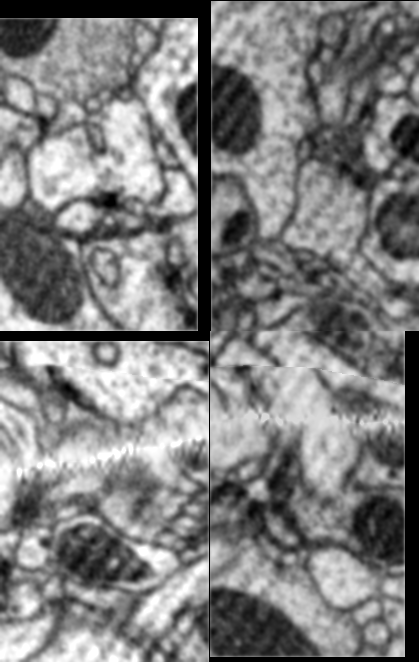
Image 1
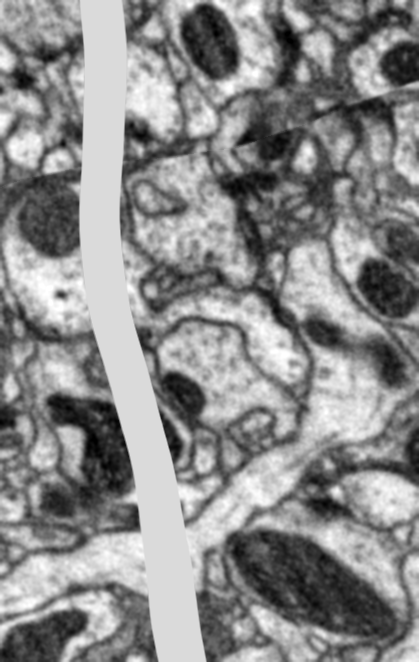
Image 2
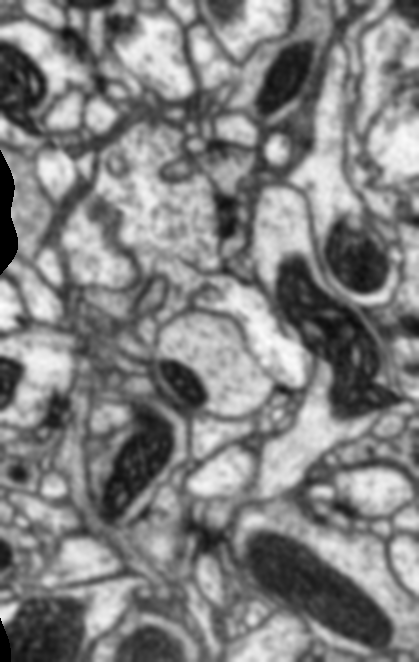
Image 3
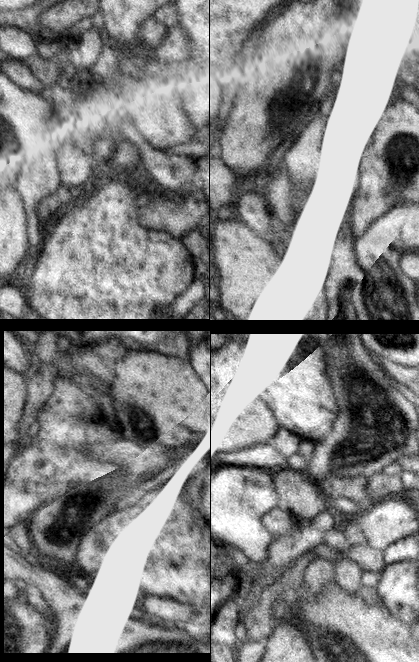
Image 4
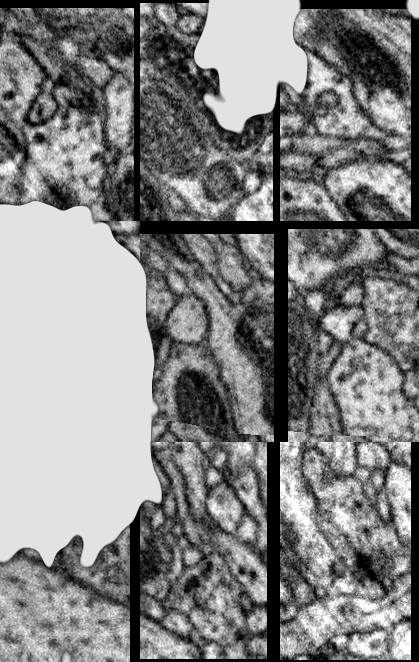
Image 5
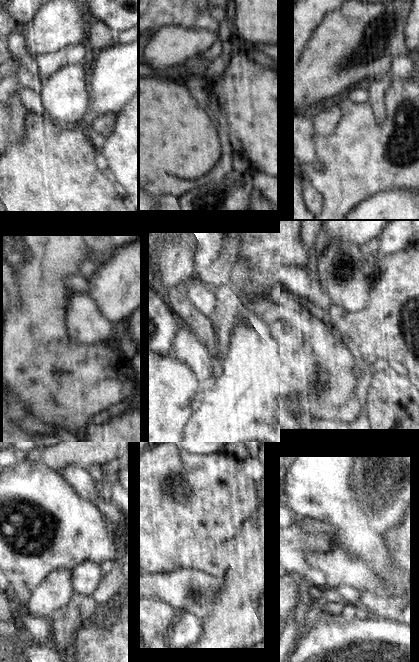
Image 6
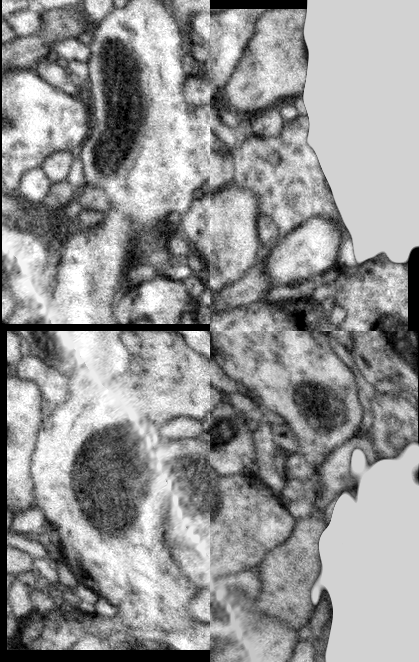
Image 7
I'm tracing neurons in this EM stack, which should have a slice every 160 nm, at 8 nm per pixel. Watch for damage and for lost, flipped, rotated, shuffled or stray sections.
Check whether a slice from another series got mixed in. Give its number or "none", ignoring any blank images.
5

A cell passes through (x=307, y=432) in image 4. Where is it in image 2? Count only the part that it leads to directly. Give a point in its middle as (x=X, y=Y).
(x=46, y=245)

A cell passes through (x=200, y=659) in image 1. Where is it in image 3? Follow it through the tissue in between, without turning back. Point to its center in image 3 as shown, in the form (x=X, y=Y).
(x=341, y=583)

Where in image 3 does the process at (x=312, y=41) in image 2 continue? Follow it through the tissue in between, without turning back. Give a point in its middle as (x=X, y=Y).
(x=353, y=256)

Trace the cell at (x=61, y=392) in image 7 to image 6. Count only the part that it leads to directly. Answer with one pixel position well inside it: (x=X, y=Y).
(x=185, y=347)

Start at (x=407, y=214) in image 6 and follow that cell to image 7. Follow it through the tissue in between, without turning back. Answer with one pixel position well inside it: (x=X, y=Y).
(x=313, y=248)

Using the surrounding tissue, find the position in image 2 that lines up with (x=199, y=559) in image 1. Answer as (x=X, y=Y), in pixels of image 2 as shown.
(x=210, y=490)

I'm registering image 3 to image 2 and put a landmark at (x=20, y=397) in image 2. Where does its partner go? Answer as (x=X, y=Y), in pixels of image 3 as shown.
(x=65, y=375)

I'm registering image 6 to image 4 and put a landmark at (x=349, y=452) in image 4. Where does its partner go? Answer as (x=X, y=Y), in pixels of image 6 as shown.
(x=290, y=403)

